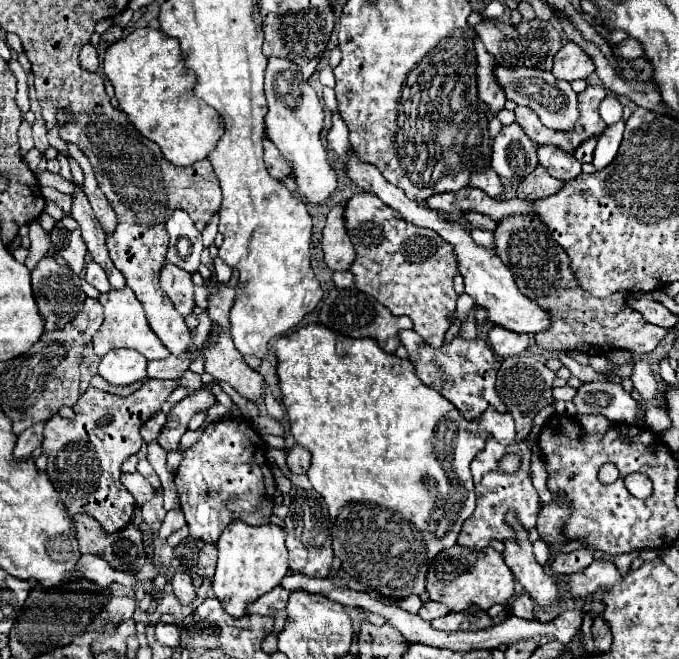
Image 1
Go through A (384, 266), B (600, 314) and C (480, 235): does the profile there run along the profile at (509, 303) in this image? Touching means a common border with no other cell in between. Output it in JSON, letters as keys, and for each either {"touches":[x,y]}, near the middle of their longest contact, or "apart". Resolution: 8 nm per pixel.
{"A":{"touches":[416,225]},"B":{"touches":[522,293]},"C":{"touches":[478,243]}}

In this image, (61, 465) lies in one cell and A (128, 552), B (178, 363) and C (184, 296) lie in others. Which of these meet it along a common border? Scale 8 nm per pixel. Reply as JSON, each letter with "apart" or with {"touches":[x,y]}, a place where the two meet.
{"A":{"touches":[100,523]},"B":{"touches":[162,378]},"C":"apart"}

